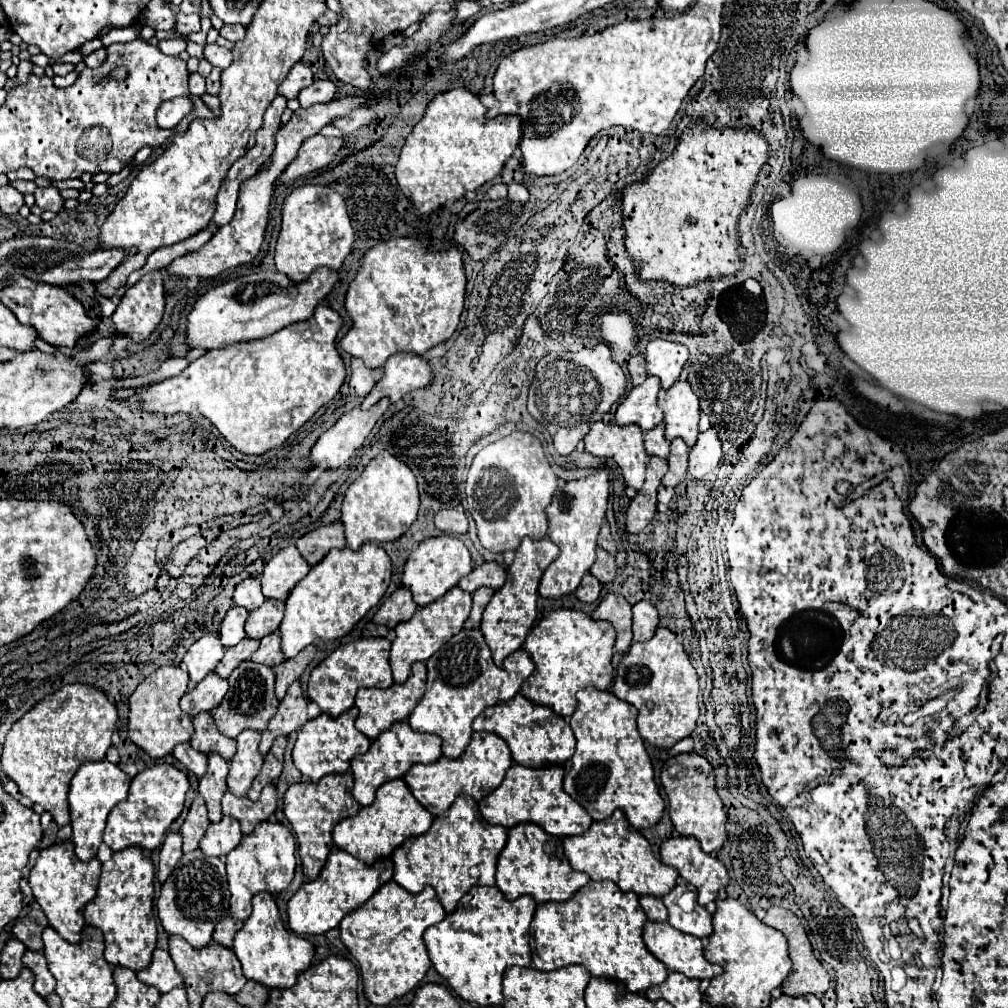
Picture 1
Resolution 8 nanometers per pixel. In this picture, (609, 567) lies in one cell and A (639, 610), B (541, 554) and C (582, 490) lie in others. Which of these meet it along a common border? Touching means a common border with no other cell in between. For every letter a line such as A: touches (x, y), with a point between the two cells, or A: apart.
A: apart
B: apart
C: touches (594, 560)

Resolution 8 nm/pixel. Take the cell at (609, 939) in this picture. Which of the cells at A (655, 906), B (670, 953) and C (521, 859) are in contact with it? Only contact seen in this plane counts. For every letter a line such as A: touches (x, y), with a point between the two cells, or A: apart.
A: touches (642, 908)
B: touches (651, 952)
C: touches (564, 900)

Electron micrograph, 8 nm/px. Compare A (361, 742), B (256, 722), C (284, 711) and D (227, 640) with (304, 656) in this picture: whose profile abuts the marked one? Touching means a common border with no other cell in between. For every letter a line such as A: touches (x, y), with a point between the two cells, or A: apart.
A: apart
B: touches (274, 685)
C: touches (287, 690)
D: apart

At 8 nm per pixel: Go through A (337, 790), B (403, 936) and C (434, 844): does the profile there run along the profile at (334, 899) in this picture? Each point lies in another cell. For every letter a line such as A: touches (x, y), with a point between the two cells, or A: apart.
A: touches (323, 865)
B: touches (363, 903)
C: touches (392, 868)

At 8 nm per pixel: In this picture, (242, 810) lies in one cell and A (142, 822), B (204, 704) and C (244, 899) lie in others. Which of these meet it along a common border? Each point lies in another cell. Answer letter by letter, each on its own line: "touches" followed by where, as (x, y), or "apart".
A: apart
B: apart
C: touches (255, 827)

